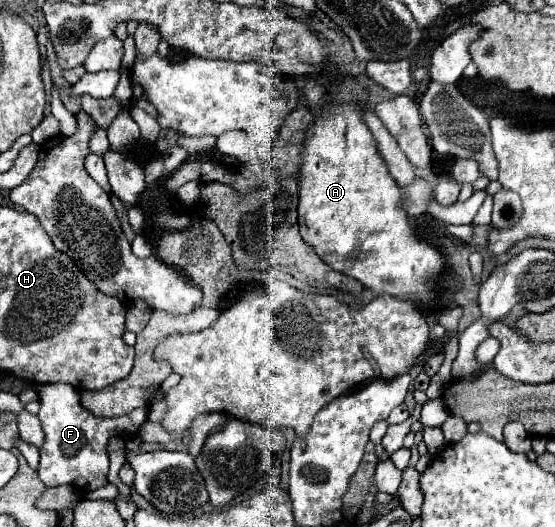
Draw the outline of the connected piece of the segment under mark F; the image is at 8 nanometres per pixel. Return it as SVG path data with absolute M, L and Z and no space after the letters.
M45 384L39 388L39 404L41 410L37 418L41 420L41 428L45 432L45 442L41 444L41 460L37 474L45 486L71 484L81 492L91 492L107 484L109 472L109 456L107 442L111 436L129 438L139 432L141 424L147 418L147 410L139 408L131 412L131 416L121 418L99 418L85 410L79 402L79 392L71 384Z

